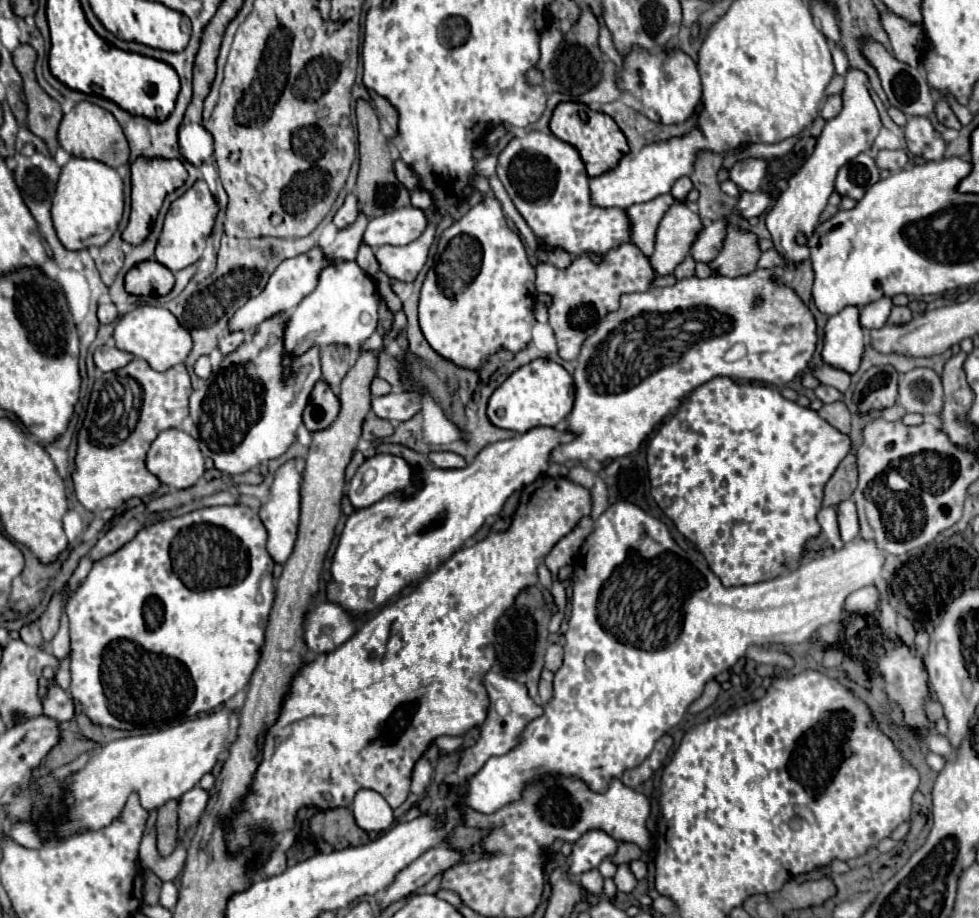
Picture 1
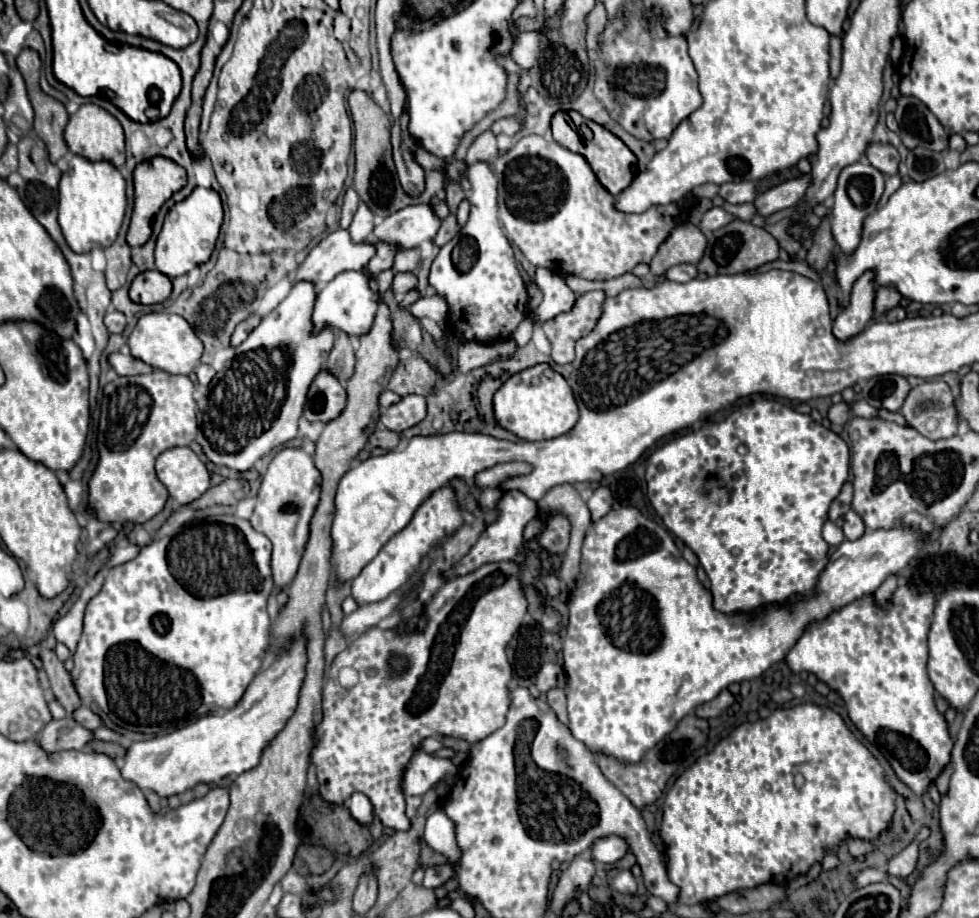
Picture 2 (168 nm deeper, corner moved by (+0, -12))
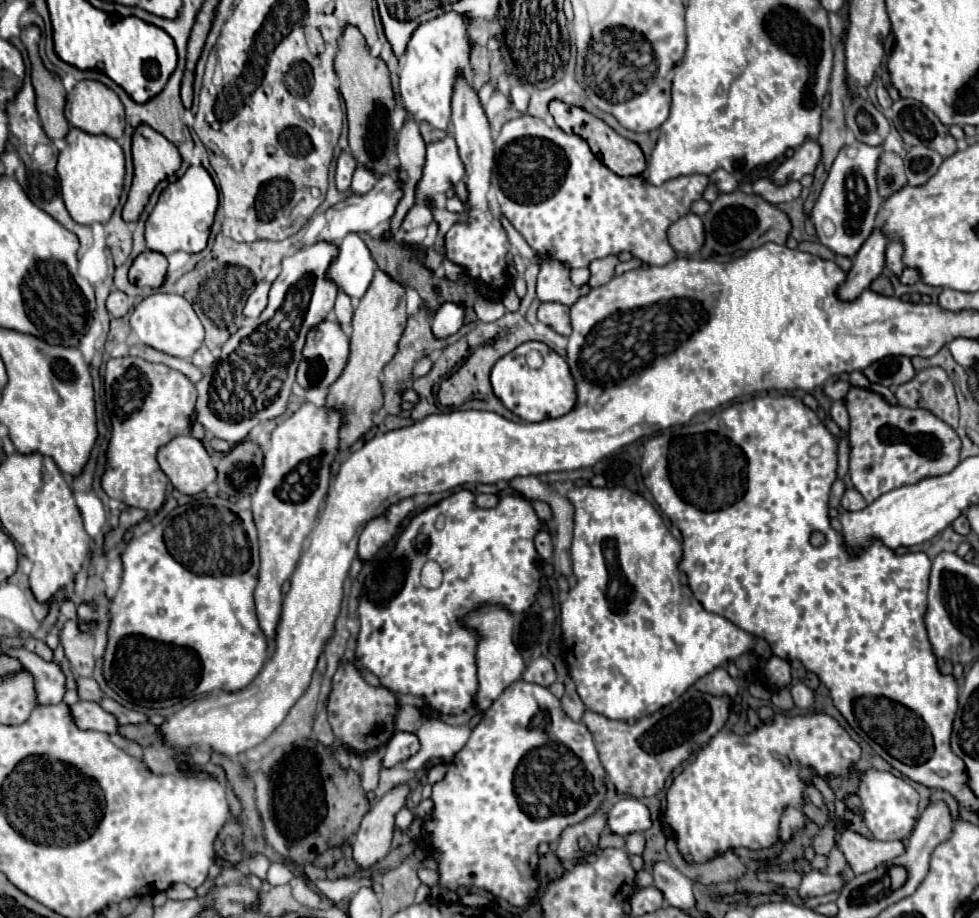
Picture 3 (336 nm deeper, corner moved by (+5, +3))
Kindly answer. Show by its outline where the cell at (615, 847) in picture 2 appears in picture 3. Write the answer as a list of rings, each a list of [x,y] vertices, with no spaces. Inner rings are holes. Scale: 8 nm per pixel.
[[[621,798],[609,808],[607,824],[611,832],[621,836],[631,832],[645,832],[651,828],[651,812],[641,800]]]

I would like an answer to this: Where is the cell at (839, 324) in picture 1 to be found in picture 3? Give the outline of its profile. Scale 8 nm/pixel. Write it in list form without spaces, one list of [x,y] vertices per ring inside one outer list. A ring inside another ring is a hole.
[[[875,228],[871,232],[871,236],[865,240],[861,250],[853,258],[853,268],[847,274],[845,284],[839,288],[839,296],[843,300],[855,300],[885,270],[887,242],[889,240],[881,228]]]

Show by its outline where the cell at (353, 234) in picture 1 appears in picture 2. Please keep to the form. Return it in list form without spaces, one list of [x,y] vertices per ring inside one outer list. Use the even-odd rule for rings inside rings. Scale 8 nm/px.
[[[360,203],[358,211],[354,215],[354,221],[352,221],[350,229],[348,229],[350,239],[354,239],[354,243],[362,243],[364,239],[370,237],[372,229],[374,229],[374,215],[364,203]]]

